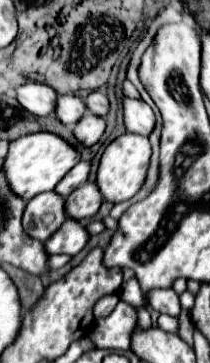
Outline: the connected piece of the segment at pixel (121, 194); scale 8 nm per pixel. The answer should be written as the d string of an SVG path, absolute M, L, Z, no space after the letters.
M125 133L125 135L117 137L115 141L111 141L105 147L99 167L97 167L97 187L103 195L103 199L107 199L111 203L121 203L121 201L131 199L145 181L149 157L151 157L151 145L149 145L149 139L143 135Z

